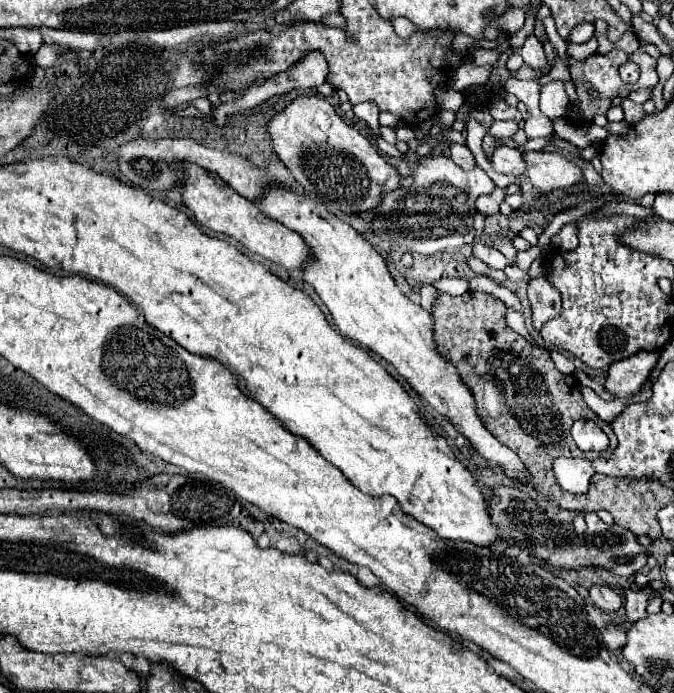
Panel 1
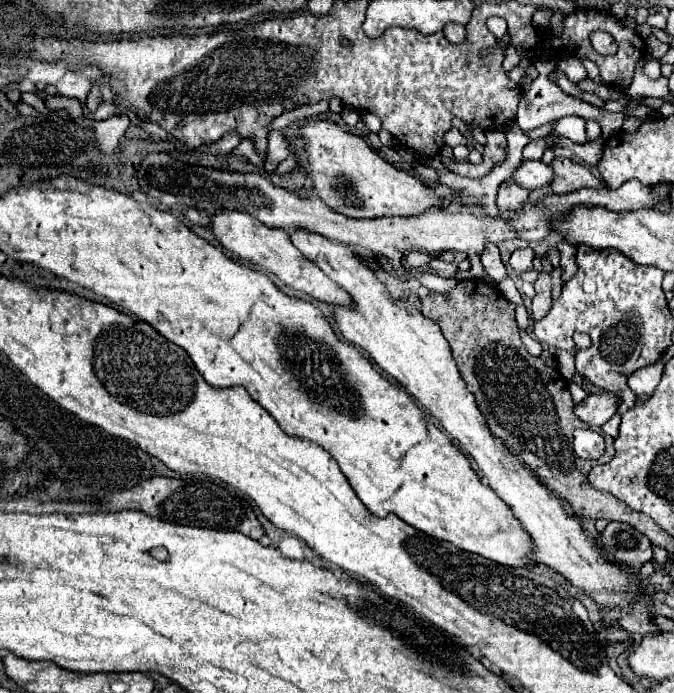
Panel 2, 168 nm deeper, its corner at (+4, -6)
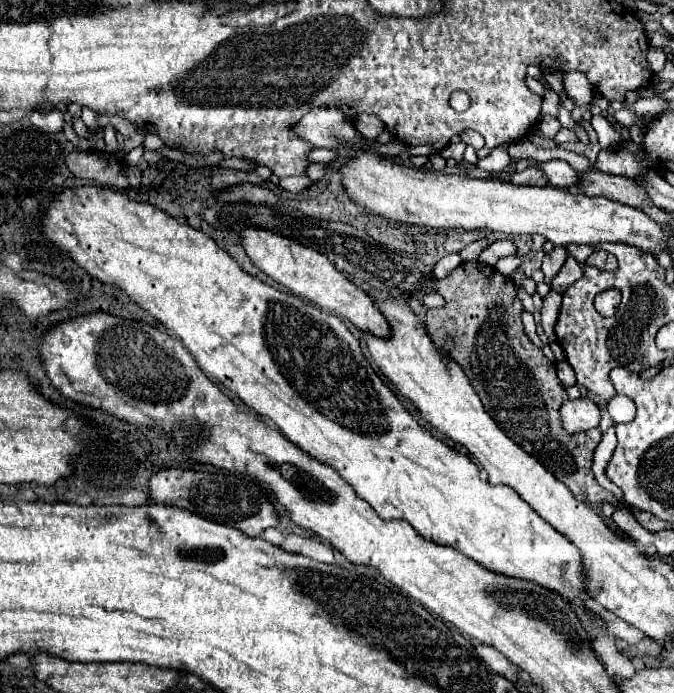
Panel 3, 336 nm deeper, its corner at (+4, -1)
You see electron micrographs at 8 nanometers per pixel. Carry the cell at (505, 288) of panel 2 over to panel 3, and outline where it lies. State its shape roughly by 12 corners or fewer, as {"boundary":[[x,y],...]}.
{"boundary":[[524,309],[522,321],[526,335],[537,347],[543,343],[537,335],[533,315]]}

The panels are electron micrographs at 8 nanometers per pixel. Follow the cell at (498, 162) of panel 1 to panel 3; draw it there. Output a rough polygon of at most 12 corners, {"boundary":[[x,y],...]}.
{"boundary":[[566,161],[540,163],[554,187],[576,187],[578,171]]}

